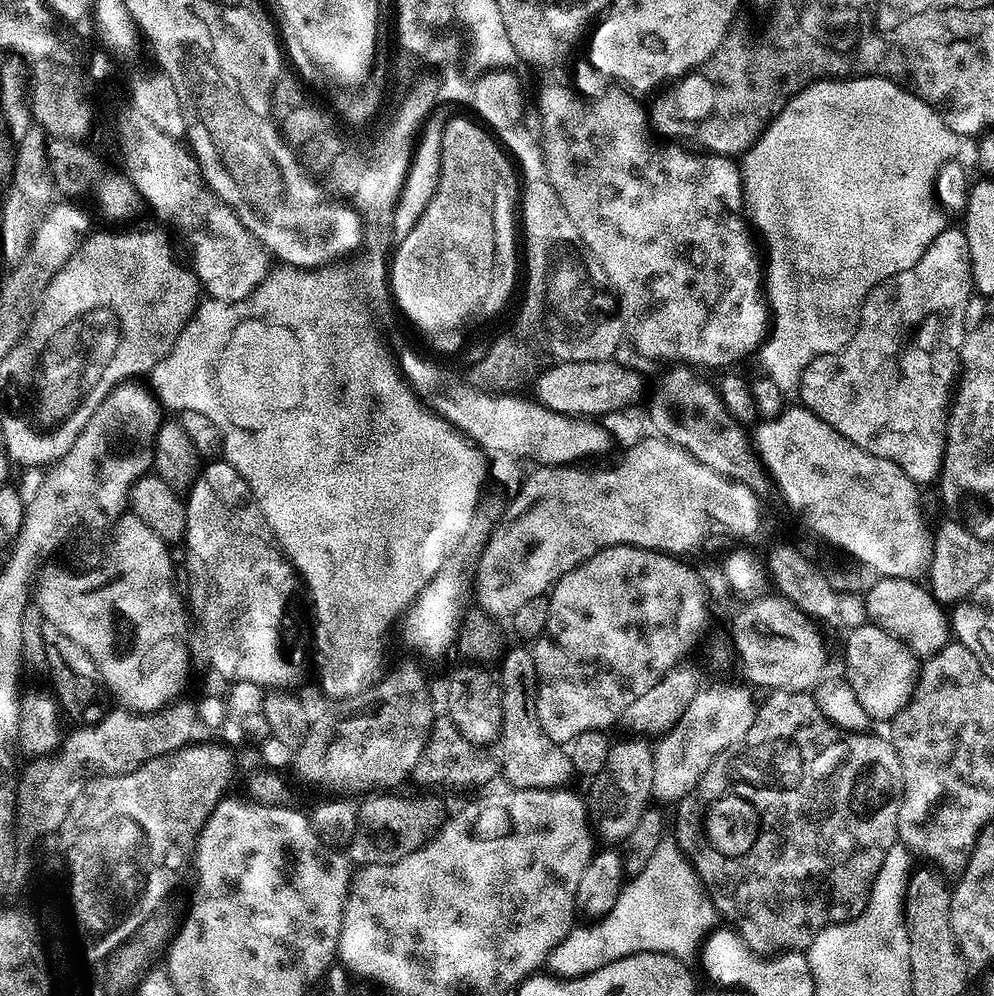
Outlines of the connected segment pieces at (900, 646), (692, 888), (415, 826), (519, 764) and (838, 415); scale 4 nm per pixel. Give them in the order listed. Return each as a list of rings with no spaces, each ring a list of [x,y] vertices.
[[[867,622],[859,628],[851,629],[847,633],[848,641],[844,644],[844,668],[846,681],[853,688],[857,695],[861,708],[868,715],[869,721],[884,720],[890,722],[906,706],[906,702],[911,698],[912,691],[916,689],[916,677],[918,675],[918,657],[903,640],[896,636],[891,636],[885,628],[880,627],[875,622]]]
[[[663,838],[658,842],[654,854],[650,854],[650,862],[646,862],[646,870],[642,874],[631,877],[620,889],[618,902],[610,910],[610,914],[601,916],[595,922],[584,922],[573,927],[571,932],[550,950],[547,971],[557,978],[572,980],[575,976],[585,976],[594,970],[602,970],[610,962],[618,962],[627,956],[639,952],[657,952],[667,956],[676,956],[677,959],[688,962],[691,956],[700,952],[709,932],[717,927],[718,913],[709,898],[707,890],[700,883],[692,864],[680,849],[675,839]]]
[[[376,794],[359,805],[354,838],[346,845],[346,855],[353,865],[392,864],[406,858],[406,854],[414,854],[440,831],[446,811],[443,802],[436,797],[439,795],[396,795],[400,794]]]
[[[516,646],[520,648],[509,647],[504,654],[502,661],[499,663],[500,672],[498,671],[498,679],[500,681],[500,697],[502,698],[502,730],[500,731],[500,739],[498,741],[498,747],[500,747],[500,756],[498,755],[498,768],[502,773],[502,780],[504,776],[505,785],[511,786],[516,790],[535,790],[537,788],[547,788],[549,790],[553,788],[565,787],[569,782],[568,779],[573,779],[574,773],[570,766],[570,758],[566,758],[563,747],[559,744],[555,744],[550,738],[546,738],[546,730],[542,730],[542,726],[538,722],[538,710],[536,709],[536,663],[532,657],[531,651],[524,646]]]
[[[946,226],[910,270],[886,278],[864,299],[860,325],[850,342],[846,342],[842,350],[814,358],[814,362],[804,368],[799,403],[838,430],[838,434],[854,442],[854,446],[894,462],[918,486],[931,480],[933,483],[939,477],[944,461],[950,389],[958,380],[960,347],[968,324],[966,302],[970,302],[972,295],[970,242],[966,242],[963,227]]]

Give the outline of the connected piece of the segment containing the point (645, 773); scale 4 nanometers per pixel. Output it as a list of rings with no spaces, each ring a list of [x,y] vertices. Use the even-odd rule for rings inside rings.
[[[628,738],[632,740],[624,740],[613,743],[610,754],[606,754],[606,763],[602,766],[602,770],[598,770],[598,774],[591,777],[588,788],[588,796],[586,795],[586,807],[588,810],[588,823],[591,831],[594,833],[595,839],[600,840],[604,846],[620,846],[623,845],[626,838],[630,838],[630,830],[634,830],[634,826],[638,826],[638,818],[642,818],[642,814],[649,807],[648,800],[652,795],[652,750],[653,745],[647,741],[638,738]]]

